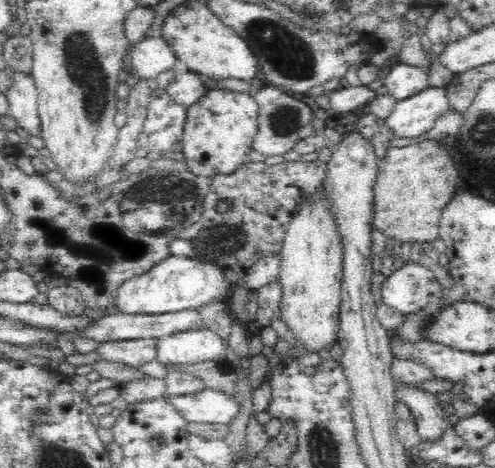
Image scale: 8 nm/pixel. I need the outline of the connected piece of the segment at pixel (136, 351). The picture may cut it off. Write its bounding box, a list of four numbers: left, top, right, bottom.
[96,339,159,368]

